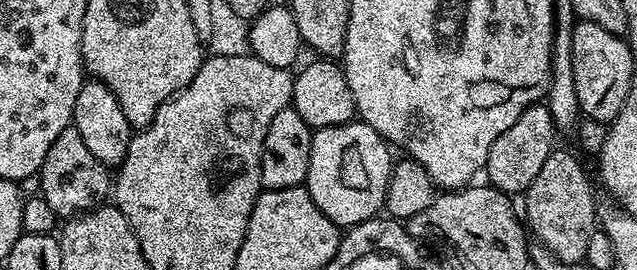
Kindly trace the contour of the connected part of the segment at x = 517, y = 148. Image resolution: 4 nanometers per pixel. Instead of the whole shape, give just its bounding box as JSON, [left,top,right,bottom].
[485,103,557,194]

